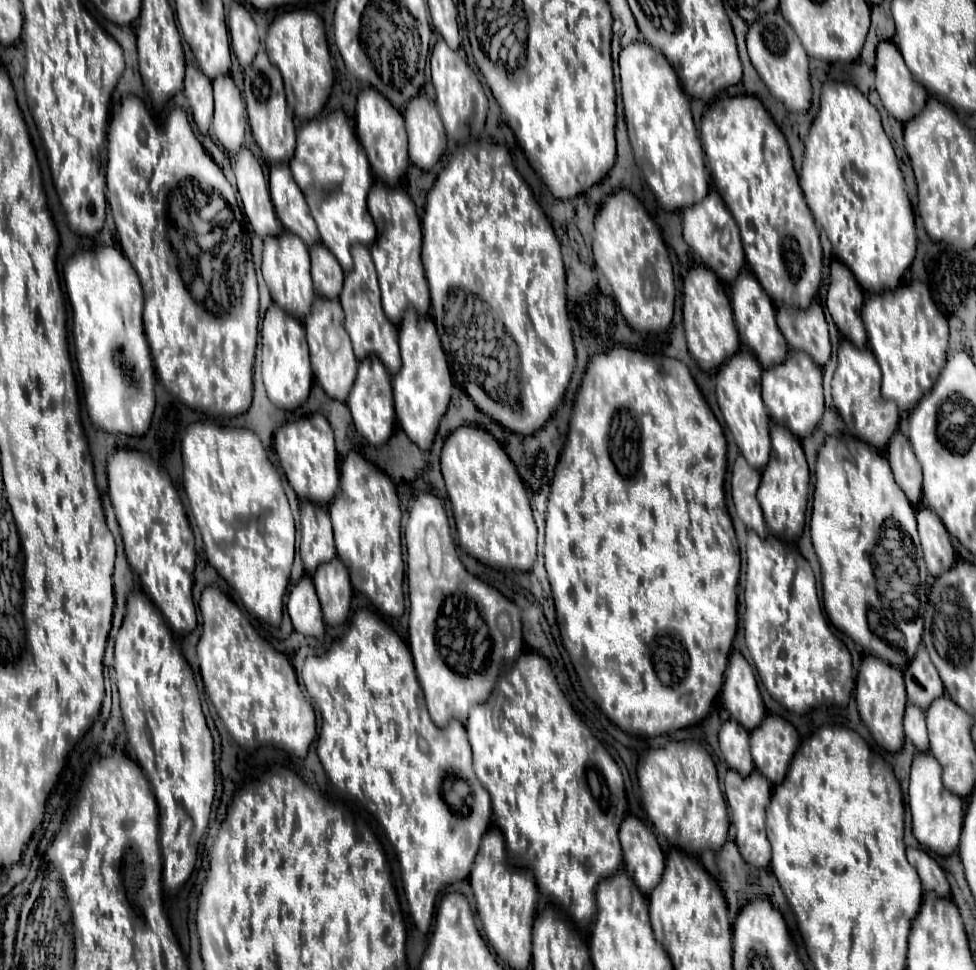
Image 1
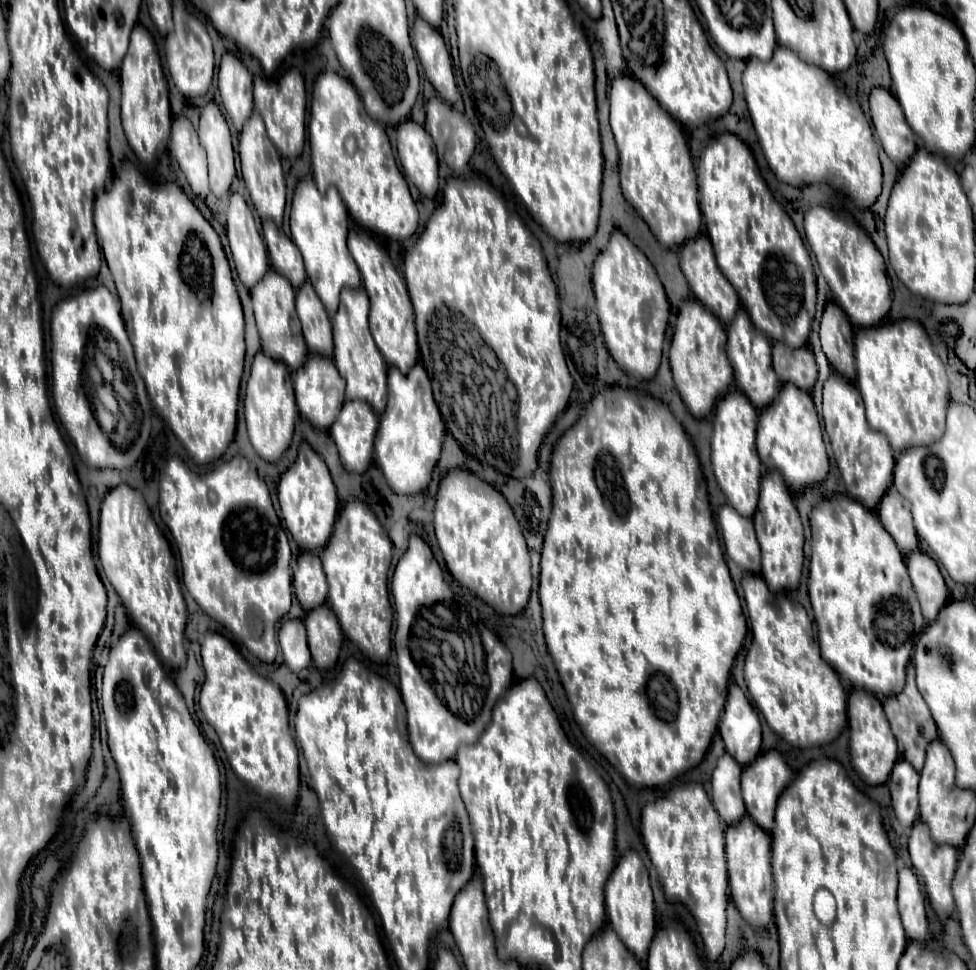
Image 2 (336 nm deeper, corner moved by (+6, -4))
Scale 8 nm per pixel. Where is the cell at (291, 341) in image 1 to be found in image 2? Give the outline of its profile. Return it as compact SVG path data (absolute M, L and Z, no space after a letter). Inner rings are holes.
M264 351L256 353L252 361L252 369L250 369L250 379L246 385L244 415L246 415L246 427L248 427L248 435L250 435L254 451L264 461L270 461L270 463L278 461L292 441L294 423L298 417L292 373L288 365L284 365L284 361L276 361Z

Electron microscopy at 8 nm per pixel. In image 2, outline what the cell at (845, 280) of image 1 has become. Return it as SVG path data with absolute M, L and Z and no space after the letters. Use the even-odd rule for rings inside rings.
M828 303L820 323L820 341L822 349L834 371L844 375L848 381L854 381L854 331L846 313L836 305Z

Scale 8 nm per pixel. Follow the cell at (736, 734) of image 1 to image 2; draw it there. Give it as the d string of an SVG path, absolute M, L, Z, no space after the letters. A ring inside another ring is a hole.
M724 751L712 773L712 803L726 825L740 821L746 813L742 793L740 793L742 765Z

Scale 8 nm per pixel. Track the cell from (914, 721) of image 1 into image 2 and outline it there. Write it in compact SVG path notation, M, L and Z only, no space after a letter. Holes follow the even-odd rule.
M904 757L896 761L886 781L890 787L892 807L896 811L896 817L906 827L910 827L912 821L918 819L918 781L920 773Z

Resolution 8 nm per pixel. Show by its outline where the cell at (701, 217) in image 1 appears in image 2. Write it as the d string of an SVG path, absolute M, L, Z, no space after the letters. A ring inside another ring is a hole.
M700 235L696 239L690 239L690 241L686 241L680 247L680 267L682 267L682 273L686 275L686 279L688 279L690 287L692 287L694 297L704 307L708 307L722 323L732 321L736 309L740 307L740 301L738 301L738 295L732 289L732 285L728 285L728 279L720 273L720 269L716 265L716 257L712 253L712 243L708 241L706 235Z

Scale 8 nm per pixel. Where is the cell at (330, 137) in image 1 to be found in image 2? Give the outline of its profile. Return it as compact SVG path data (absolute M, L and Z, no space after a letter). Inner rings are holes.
M312 175L296 183L294 197L292 197L292 211L290 211L292 241L298 245L304 257L308 279L312 281L330 317L338 309L340 291L344 287L358 287L362 283L360 271L356 269L356 263L352 261L352 255L348 253L348 247L346 247L348 221L350 221L350 215L338 189L328 189L328 193L320 193Z

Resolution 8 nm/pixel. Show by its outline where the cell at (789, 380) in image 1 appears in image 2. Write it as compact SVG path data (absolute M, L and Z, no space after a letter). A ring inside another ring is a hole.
M784 383L776 399L760 411L756 447L764 465L768 469L778 469L792 491L800 491L804 485L824 481L828 475L830 461L816 407L810 393L792 383Z

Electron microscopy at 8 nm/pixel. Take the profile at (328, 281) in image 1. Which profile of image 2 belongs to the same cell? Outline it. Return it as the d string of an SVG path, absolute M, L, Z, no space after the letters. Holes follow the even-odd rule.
M306 281L296 293L296 311L302 323L304 339L310 353L332 357L332 327L330 317L310 281Z

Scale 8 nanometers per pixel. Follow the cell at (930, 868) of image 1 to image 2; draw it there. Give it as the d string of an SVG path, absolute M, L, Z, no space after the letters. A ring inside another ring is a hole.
M904 867L898 871L898 911L902 917L902 925L906 935L914 941L924 941L928 933L928 917L926 917L926 895L918 877L912 869Z

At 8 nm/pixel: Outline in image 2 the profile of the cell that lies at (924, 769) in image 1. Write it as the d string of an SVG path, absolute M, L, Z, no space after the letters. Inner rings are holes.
M916 819L914 825L910 827L910 835L908 835L908 853L912 859L912 865L924 885L924 891L930 899L932 909L938 915L950 915L954 911L954 897L952 897L952 877L956 871L956 861L958 861L958 851L956 847L944 843L938 845L932 841L928 825L922 819Z

